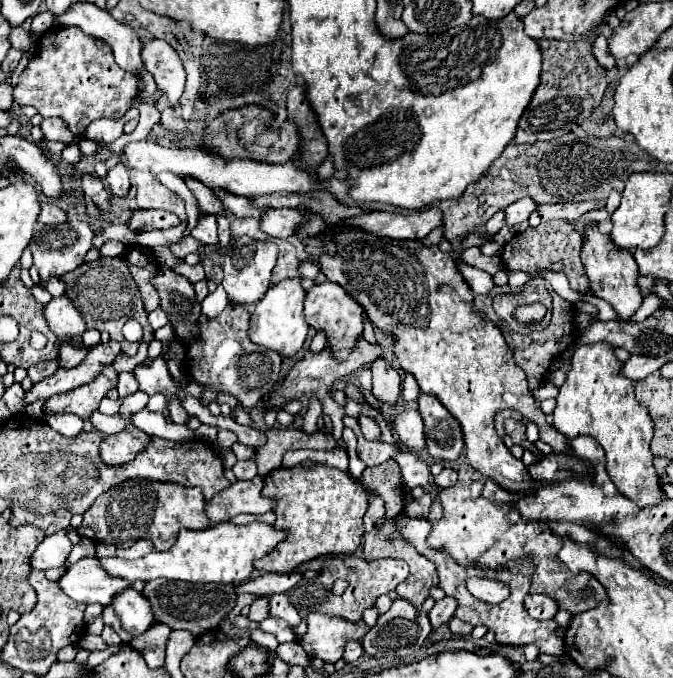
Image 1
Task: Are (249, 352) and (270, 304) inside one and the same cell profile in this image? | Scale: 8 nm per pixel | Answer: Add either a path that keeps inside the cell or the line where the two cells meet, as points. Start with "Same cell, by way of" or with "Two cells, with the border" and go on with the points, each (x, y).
Two cells, with the border (250, 315), (250, 325), (248, 330), (249, 339), (251, 339), (253, 343), (256, 343), (261, 347), (266, 347), (267, 349), (278, 351), (284, 358)

